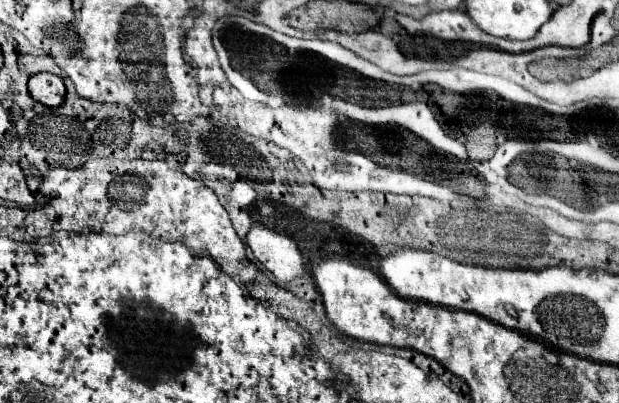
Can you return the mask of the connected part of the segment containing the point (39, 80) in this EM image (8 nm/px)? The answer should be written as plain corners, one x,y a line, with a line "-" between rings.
52,73
32,75
28,81
28,91
38,103
48,105
48,107
58,107
66,97
64,81

